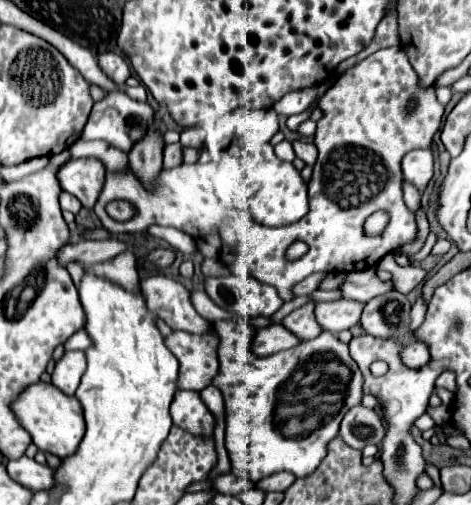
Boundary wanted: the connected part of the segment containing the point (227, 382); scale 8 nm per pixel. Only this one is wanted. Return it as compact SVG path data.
M218 320L214 322L214 328L220 336L220 348L218 352L222 354L220 356L220 370L218 370L218 376L214 376L212 380L212 386L216 386L222 396L224 396L224 424L226 424L226 450L228 450L228 456L230 456L230 462L232 462L232 472L236 474L236 477L244 478L244 480L250 480L250 482L258 482L274 472L292 472L296 478L304 478L306 474L312 474L320 460L326 456L326 444L338 434L338 428L340 428L340 422L344 418L344 414L352 408L352 406L358 406L360 400L362 400L362 374L356 366L356 362L350 358L348 354L348 344L336 340L336 336L332 332L322 332L318 338L314 340L308 340L308 342L302 342L300 346L292 348L292 350L284 350L284 352L276 352L272 356L266 356L266 358L258 358L254 356L254 352L250 352L250 344L254 340L254 328L248 324L248 322L234 322L234 320Z

